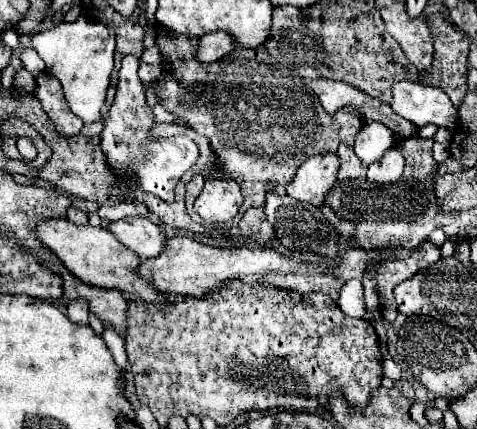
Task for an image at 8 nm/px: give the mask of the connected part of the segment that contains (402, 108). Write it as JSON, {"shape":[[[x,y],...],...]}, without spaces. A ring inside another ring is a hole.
{"shape":[[[398,82],[394,86],[392,110],[410,120],[414,126],[436,124],[444,128],[458,126],[458,110],[444,94],[444,90],[434,86],[424,86],[420,82]]]}

